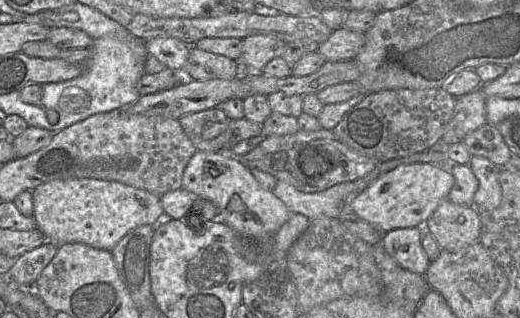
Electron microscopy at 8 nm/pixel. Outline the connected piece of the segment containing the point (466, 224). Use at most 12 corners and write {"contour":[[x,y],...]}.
{"contour":[[443,200],[426,221],[442,250],[480,238],[474,206]]}

